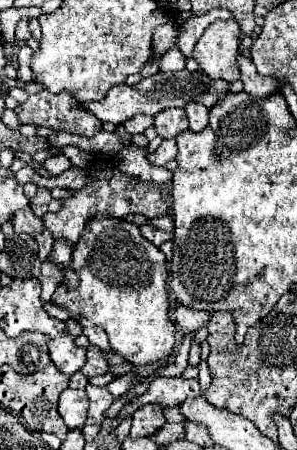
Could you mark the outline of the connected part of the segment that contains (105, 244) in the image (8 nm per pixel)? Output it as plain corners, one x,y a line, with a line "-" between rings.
98,215
86,225
78,245
72,253
72,269
80,277
80,287
66,289
58,285
52,295
52,303
70,311
70,317
80,325
98,325
108,333
110,347
116,355
130,361
132,365
148,365
162,361
174,353
174,333
176,327
168,317
168,289
166,289
166,257
150,241
142,239
140,229
124,219
106,219

